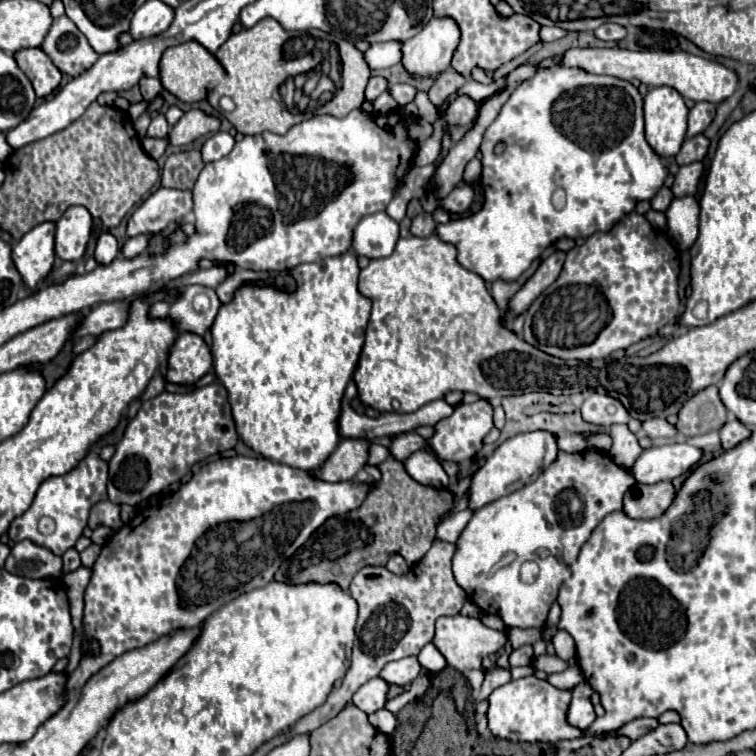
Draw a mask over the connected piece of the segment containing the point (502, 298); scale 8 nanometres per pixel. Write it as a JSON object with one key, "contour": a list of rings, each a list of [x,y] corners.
{"contour":[[[536,259],[530,268],[522,274],[518,280],[514,280],[514,282],[502,282],[502,280],[498,280],[498,282],[492,284],[492,290],[490,290],[490,292],[492,292],[496,304],[500,306],[500,310],[502,310],[506,316],[510,314],[510,298],[524,286],[524,283],[535,273],[540,263],[541,259]]]}

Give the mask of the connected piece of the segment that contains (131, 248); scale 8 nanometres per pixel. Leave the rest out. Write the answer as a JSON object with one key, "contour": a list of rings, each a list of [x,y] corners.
{"contour":[[[146,234],[146,236],[134,236],[134,238],[128,238],[124,242],[124,246],[120,248],[120,256],[122,258],[136,258],[138,254],[144,254],[146,248],[148,248],[148,240],[152,238],[152,234]]]}

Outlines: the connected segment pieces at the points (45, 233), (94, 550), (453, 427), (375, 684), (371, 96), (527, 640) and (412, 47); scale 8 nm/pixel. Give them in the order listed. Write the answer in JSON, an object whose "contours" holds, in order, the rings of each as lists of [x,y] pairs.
{"contours":[[[[44,222],[34,226],[12,248],[14,264],[28,288],[36,288],[54,266],[54,224]]],[[[92,543],[88,548],[80,553],[81,563],[86,567],[92,567],[100,555],[102,546]]],[[[476,400],[472,404],[460,402],[456,406],[456,410],[452,412],[452,416],[446,416],[444,420],[434,424],[434,434],[432,434],[432,438],[426,440],[424,450],[432,452],[434,458],[440,460],[440,462],[442,460],[464,462],[464,460],[474,458],[482,448],[482,438],[494,428],[492,412],[494,412],[494,408],[492,408],[492,404],[488,400]]],[[[372,678],[370,682],[366,682],[364,686],[360,686],[352,698],[352,702],[364,710],[366,714],[372,714],[380,708],[384,708],[386,704],[386,692],[388,692],[388,684],[382,678]]],[[[370,78],[370,82],[368,82],[368,86],[366,86],[366,100],[368,102],[374,102],[384,90],[388,88],[388,82],[384,80],[384,78]]],[[[509,628],[508,629],[510,641],[512,648],[519,648],[520,646],[530,644],[533,645],[534,642],[542,638],[540,628]]],[[[432,18],[420,34],[402,44],[402,66],[412,78],[430,78],[450,66],[460,42],[460,30],[452,18]]]]}

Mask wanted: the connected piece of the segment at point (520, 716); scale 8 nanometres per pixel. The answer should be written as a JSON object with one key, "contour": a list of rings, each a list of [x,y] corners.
{"contour":[[[526,676],[520,680],[512,680],[490,694],[488,706],[488,728],[494,736],[506,740],[520,742],[560,742],[582,738],[584,730],[568,724],[568,704],[572,700],[572,690],[560,690],[546,680],[538,680],[536,676]]]}

